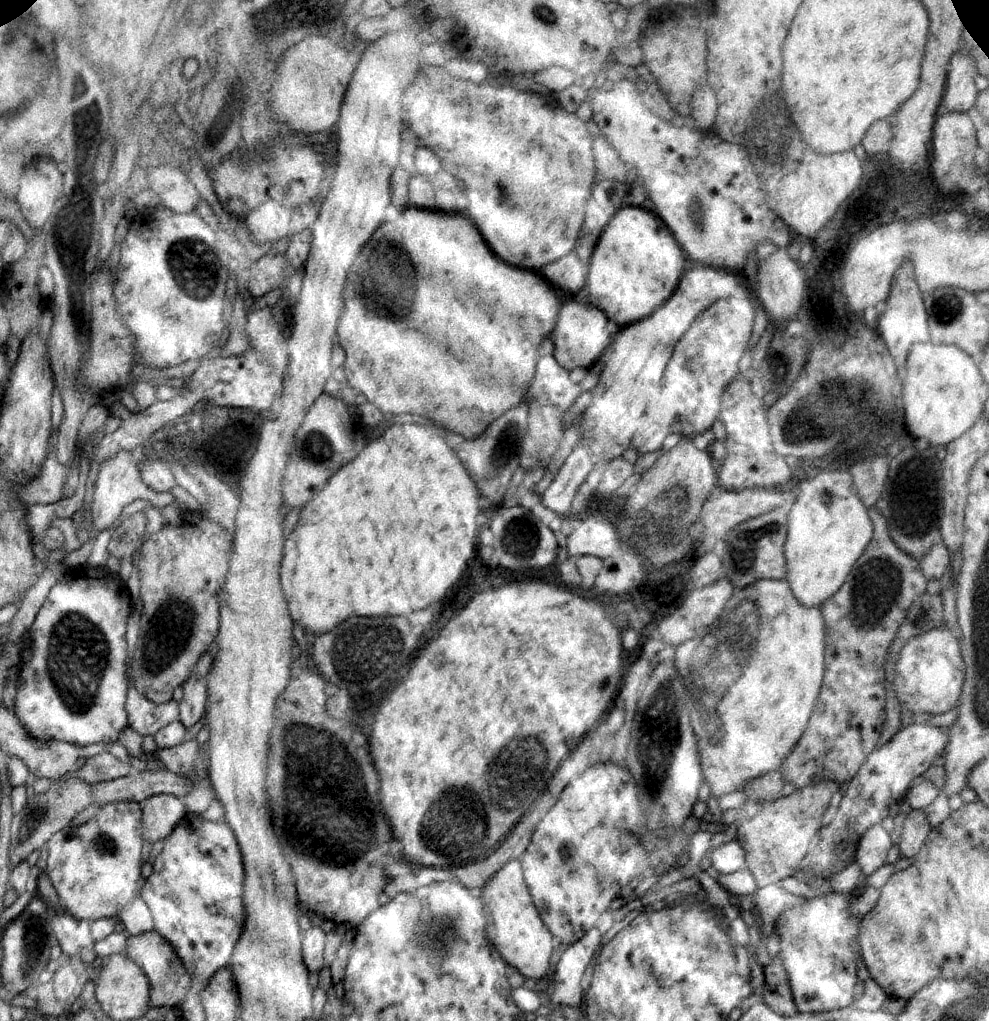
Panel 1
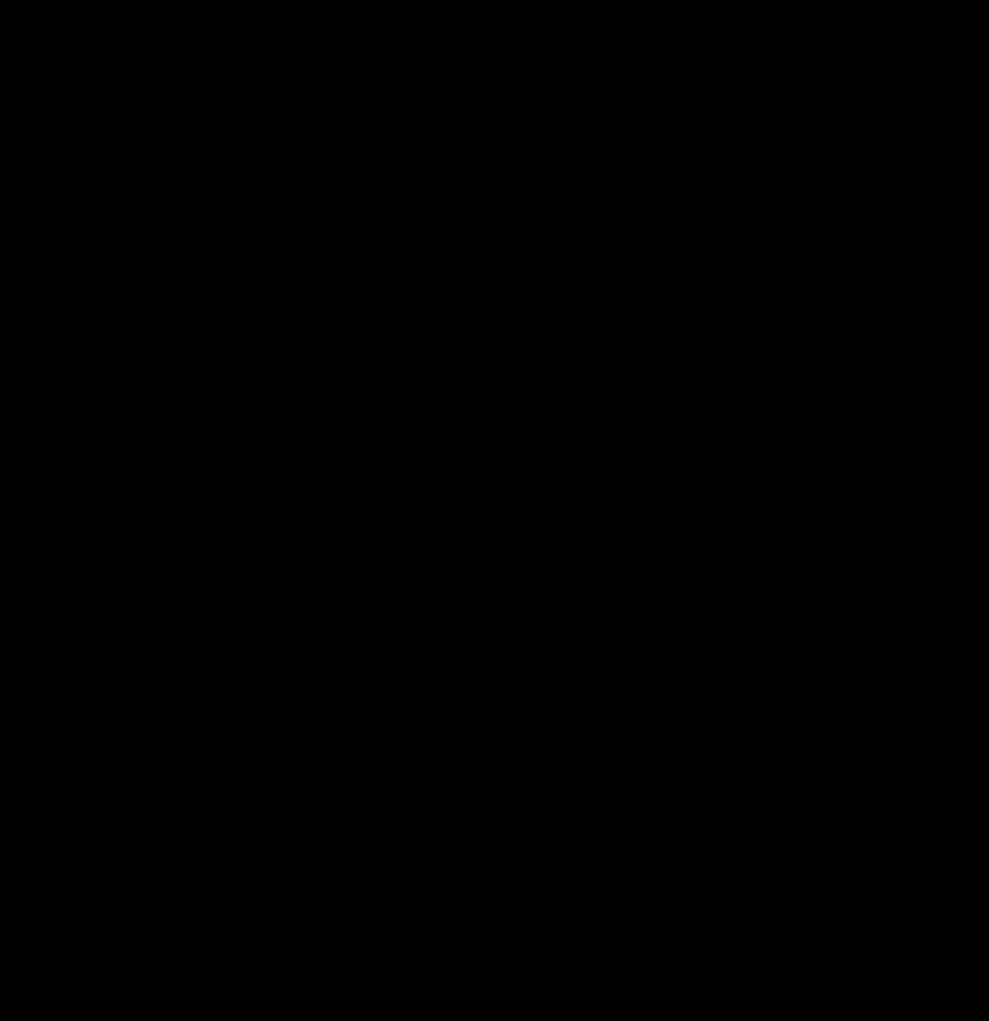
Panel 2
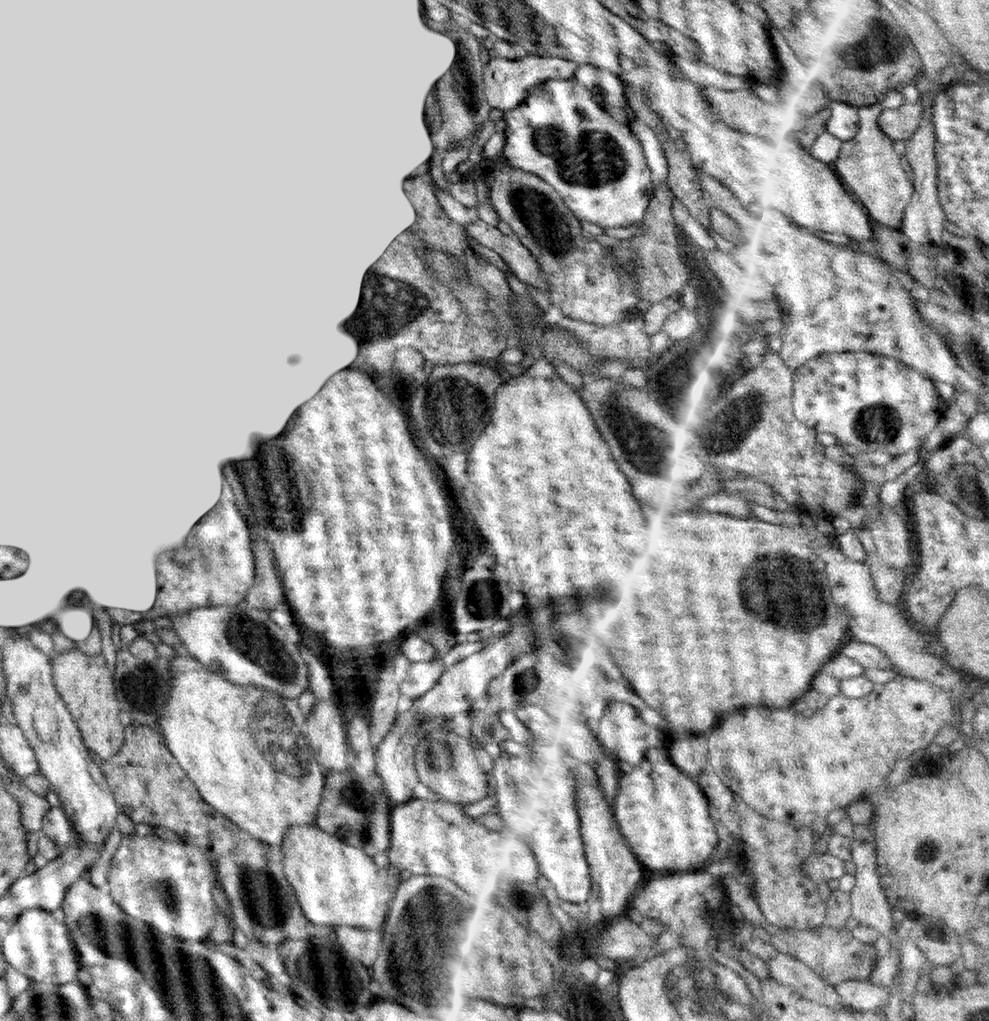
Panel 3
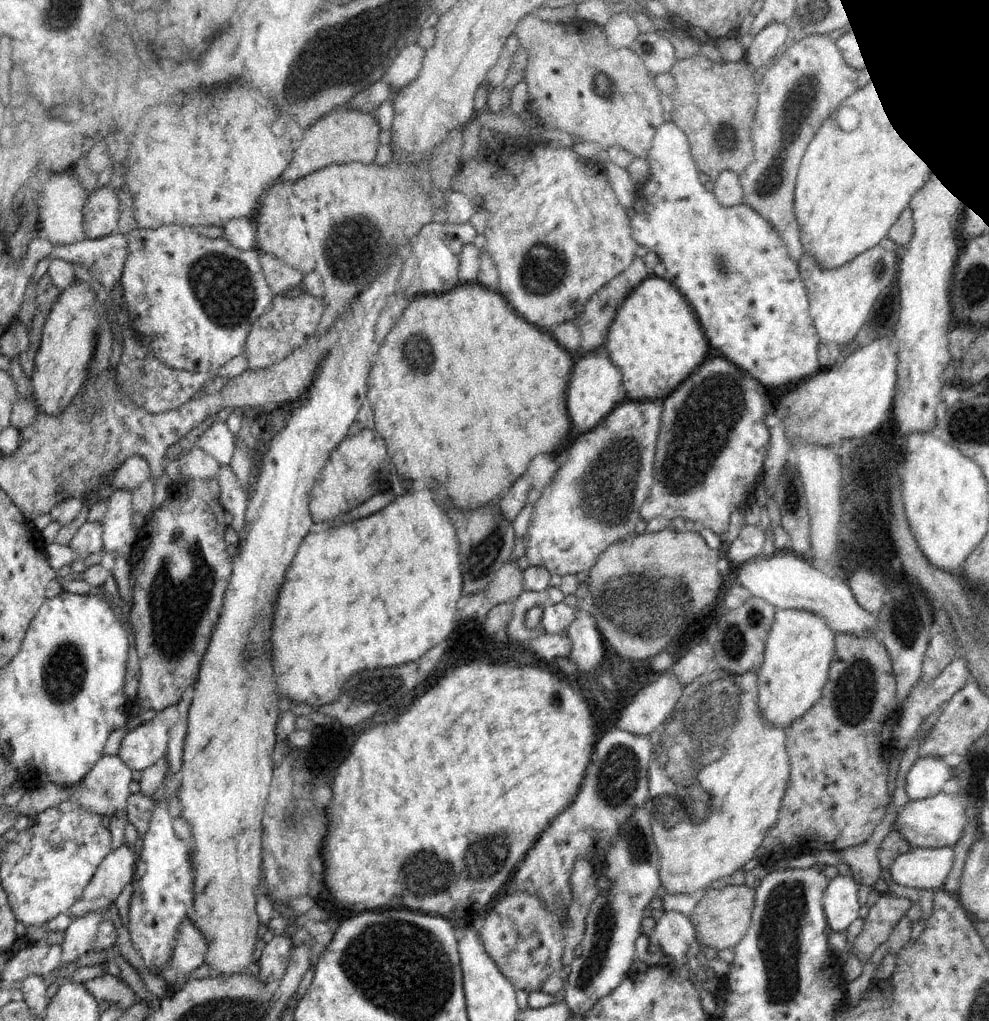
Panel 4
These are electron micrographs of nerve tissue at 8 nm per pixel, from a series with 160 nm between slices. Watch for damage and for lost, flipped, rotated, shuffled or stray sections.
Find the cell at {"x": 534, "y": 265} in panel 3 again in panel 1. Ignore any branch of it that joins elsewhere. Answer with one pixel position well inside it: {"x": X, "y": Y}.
{"x": 193, "y": 705}

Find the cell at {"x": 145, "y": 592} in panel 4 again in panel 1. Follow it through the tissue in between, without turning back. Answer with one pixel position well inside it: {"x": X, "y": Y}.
{"x": 183, "y": 564}

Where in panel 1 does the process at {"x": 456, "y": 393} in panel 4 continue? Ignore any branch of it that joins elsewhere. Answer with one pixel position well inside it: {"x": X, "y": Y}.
{"x": 434, "y": 323}

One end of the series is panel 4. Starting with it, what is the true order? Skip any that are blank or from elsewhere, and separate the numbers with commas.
4, 1, 3

